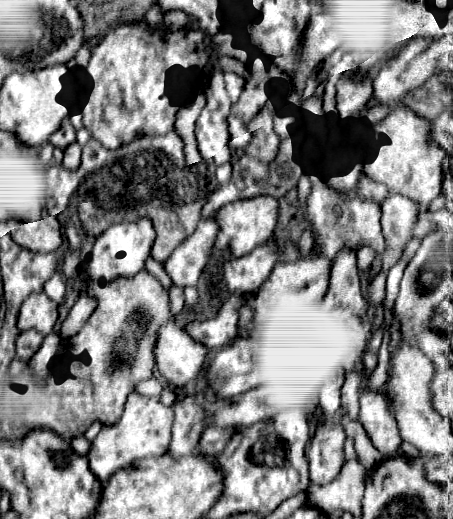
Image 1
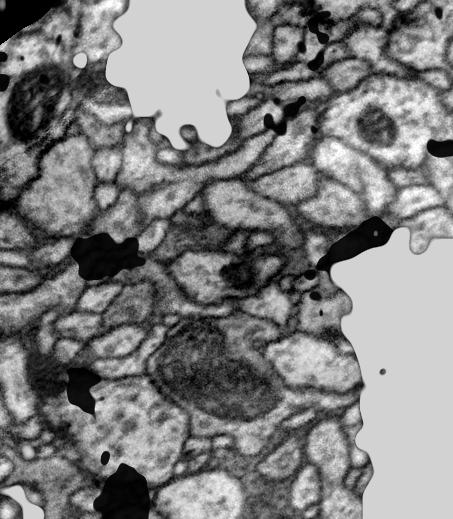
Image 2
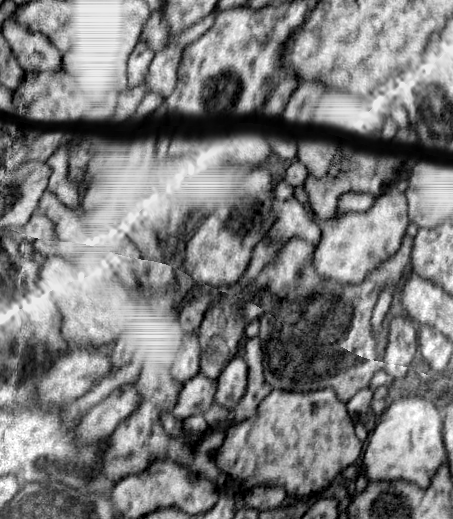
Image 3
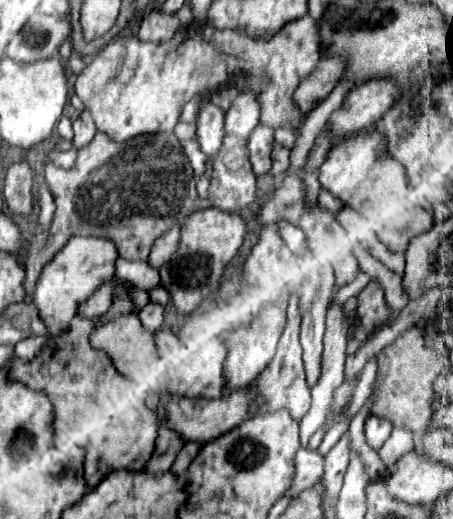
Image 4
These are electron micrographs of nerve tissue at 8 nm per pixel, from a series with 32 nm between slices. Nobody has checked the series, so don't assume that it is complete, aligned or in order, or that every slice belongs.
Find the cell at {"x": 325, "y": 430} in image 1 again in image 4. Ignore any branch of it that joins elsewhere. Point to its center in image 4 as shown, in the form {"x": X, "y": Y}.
{"x": 310, "y": 465}

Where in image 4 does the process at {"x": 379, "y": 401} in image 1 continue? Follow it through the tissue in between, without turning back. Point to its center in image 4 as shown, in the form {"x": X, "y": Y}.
{"x": 378, "y": 430}

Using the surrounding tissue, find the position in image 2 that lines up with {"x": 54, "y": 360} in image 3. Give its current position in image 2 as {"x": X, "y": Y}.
{"x": 0, "y": 210}

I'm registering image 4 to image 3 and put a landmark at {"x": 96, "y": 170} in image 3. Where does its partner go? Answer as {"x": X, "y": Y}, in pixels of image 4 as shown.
{"x": 352, "y": 296}

